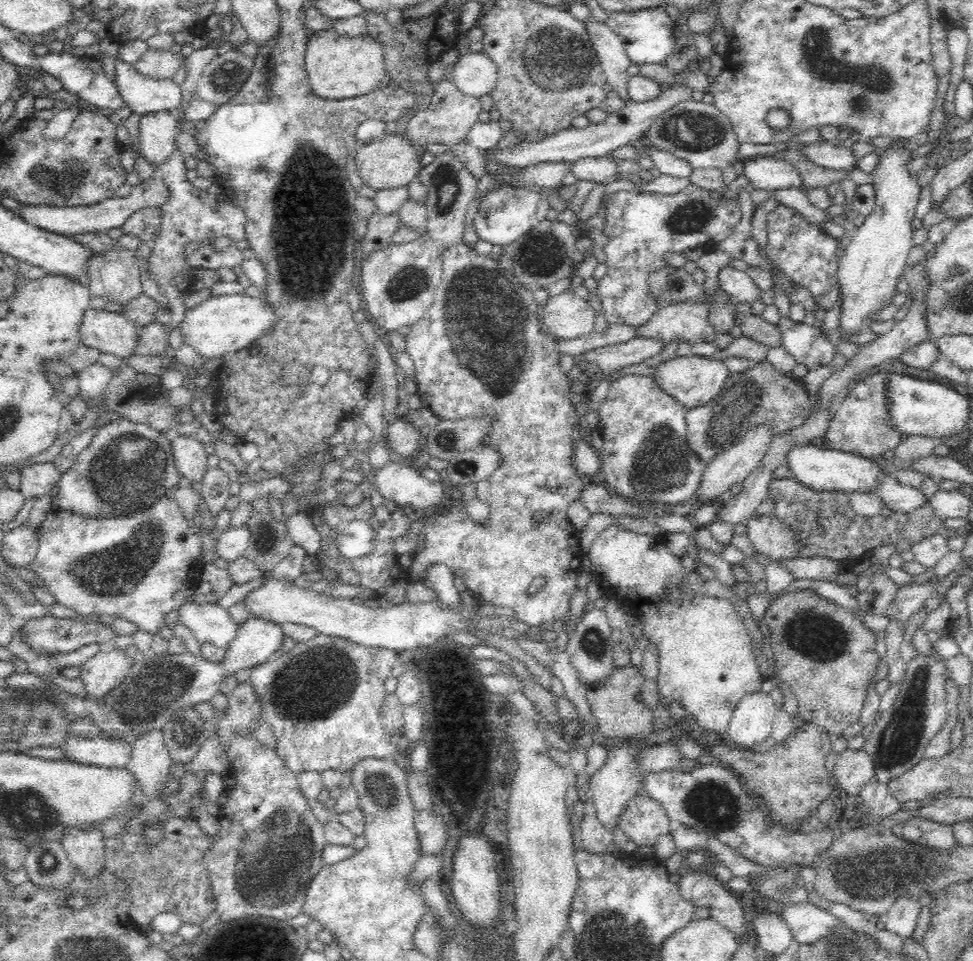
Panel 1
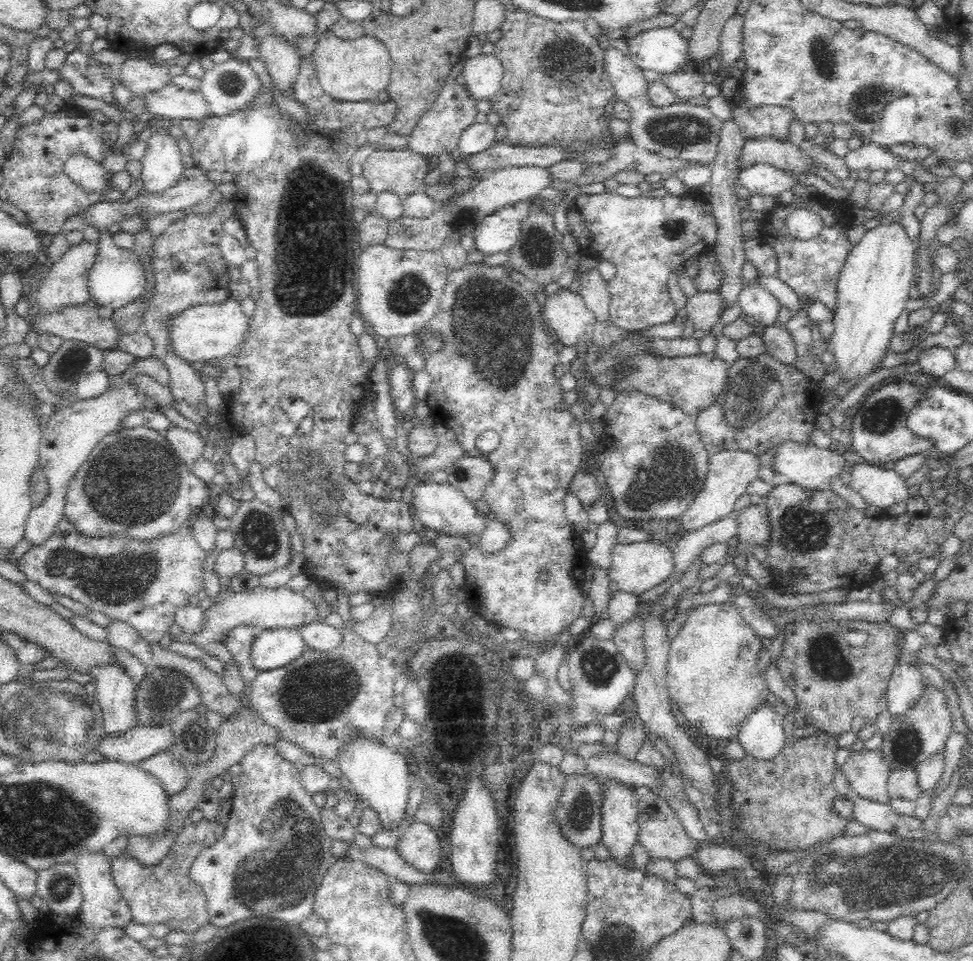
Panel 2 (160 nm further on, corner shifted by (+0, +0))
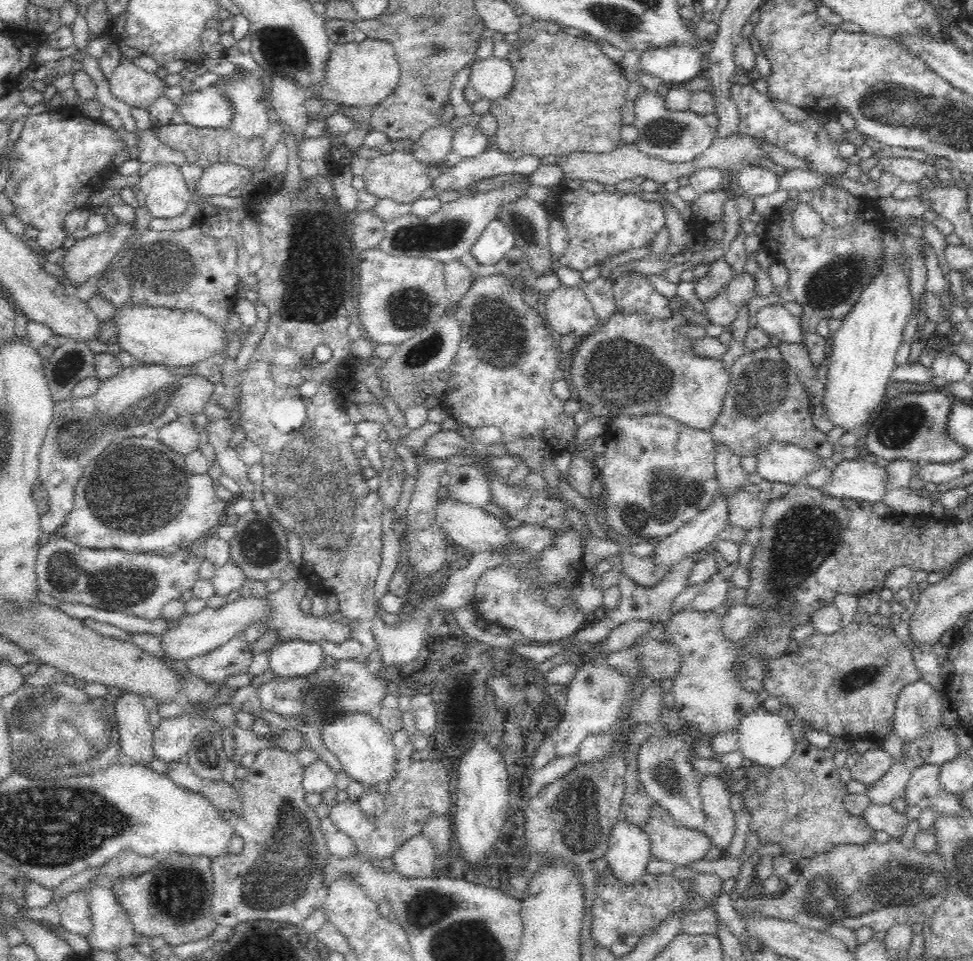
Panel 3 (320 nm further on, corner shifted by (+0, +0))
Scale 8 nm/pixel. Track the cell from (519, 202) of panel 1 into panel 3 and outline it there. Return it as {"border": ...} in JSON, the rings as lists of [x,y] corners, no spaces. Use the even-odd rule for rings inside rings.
{"border":[[[502,219],[491,220],[470,252],[478,264],[495,265],[515,246],[515,235]]]}

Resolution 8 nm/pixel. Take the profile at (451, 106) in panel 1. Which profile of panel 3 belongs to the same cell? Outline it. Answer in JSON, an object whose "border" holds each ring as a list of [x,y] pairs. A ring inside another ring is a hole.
{"border":[[[450,121],[428,127],[420,138],[415,140],[413,156],[429,166],[444,163],[446,156],[451,152],[455,130]]]}

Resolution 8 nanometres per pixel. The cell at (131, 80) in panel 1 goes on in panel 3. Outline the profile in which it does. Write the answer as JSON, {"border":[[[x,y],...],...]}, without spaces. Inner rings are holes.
{"border":[[[206,86],[202,90],[189,88],[175,105],[175,112],[195,127],[229,127],[231,110],[227,102],[215,86]]]}

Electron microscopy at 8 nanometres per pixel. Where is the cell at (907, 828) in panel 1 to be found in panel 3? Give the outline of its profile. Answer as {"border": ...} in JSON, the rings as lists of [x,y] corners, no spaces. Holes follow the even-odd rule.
{"border":[[[870,803],[862,812],[864,822],[874,831],[884,831],[890,838],[900,839],[906,832],[908,817],[894,808],[892,805],[877,805]]]}

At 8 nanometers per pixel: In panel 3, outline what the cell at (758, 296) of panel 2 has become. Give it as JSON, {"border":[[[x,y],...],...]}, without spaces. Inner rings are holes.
{"border":[[[766,304],[755,315],[757,326],[769,336],[801,344],[801,318],[796,318],[783,304]]]}

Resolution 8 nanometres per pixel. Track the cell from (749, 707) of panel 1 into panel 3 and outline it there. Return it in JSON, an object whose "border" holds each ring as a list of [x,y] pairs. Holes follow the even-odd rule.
{"border":[[[763,707],[748,712],[735,731],[738,735],[738,751],[743,754],[745,763],[761,767],[776,768],[792,756],[795,736],[790,730],[790,722],[777,712],[771,713]]]}

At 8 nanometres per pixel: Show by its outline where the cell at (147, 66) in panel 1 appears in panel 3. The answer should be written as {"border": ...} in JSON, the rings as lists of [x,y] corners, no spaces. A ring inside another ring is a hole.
{"border":[[[121,58],[120,64],[108,78],[112,95],[131,108],[147,109],[163,96],[166,84],[163,73],[146,72],[130,58]]]}

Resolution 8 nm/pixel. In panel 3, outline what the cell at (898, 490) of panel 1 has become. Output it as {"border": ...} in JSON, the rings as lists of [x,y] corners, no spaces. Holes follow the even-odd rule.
{"border":[[[843,460],[831,471],[830,480],[823,487],[825,493],[835,498],[844,498],[848,500],[856,500],[866,502],[870,505],[883,503],[888,492],[888,471],[886,471],[884,463],[866,460]]]}

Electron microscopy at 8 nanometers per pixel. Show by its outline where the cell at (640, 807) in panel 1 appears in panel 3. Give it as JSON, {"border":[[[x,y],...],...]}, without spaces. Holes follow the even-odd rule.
{"border":[[[653,803],[649,812],[643,829],[650,839],[651,855],[658,860],[687,868],[714,854],[712,844],[703,832],[676,823],[658,803]]]}

